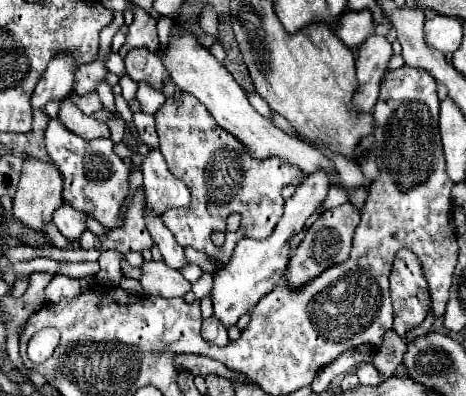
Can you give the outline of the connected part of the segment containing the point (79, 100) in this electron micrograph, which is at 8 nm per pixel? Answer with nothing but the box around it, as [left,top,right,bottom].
[71,93,101,115]

